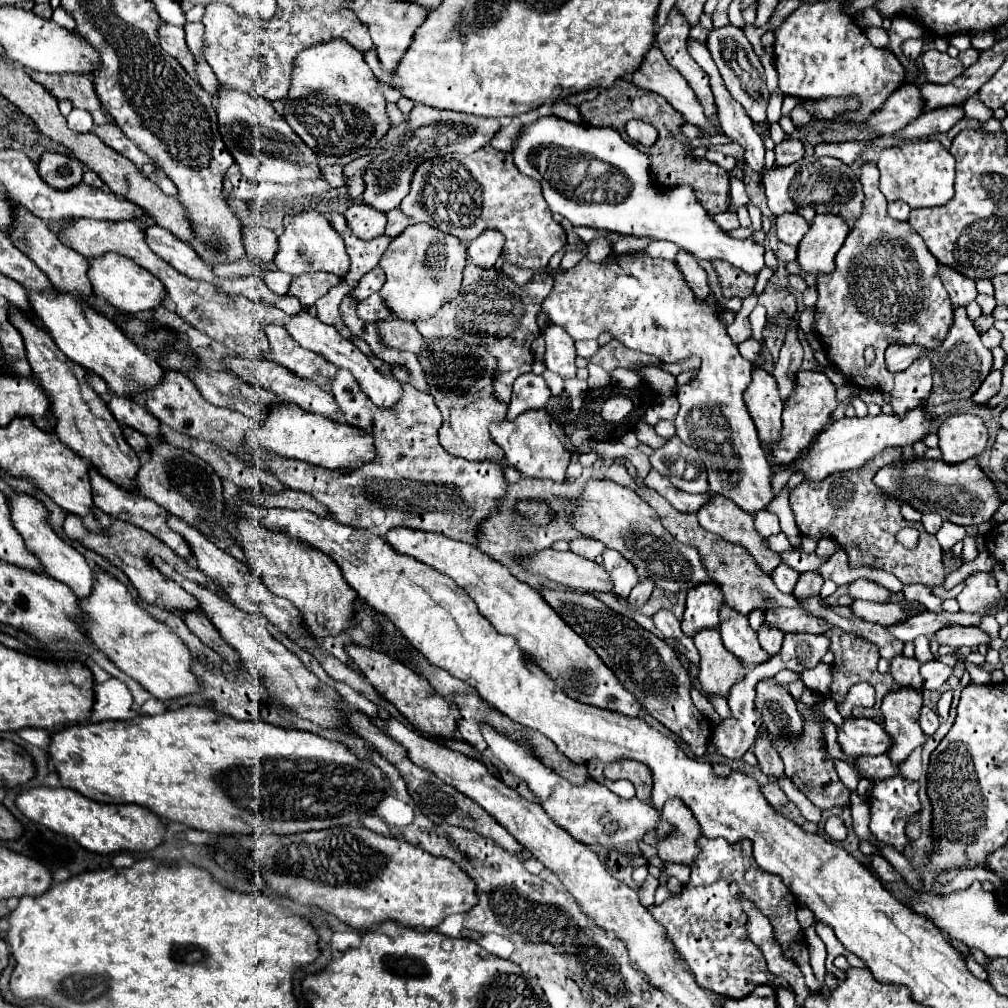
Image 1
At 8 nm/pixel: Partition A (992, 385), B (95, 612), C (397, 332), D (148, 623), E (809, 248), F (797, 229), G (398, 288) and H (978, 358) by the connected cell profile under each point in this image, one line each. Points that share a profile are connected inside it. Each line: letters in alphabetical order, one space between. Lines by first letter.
A
B D
C
E
F
G
H

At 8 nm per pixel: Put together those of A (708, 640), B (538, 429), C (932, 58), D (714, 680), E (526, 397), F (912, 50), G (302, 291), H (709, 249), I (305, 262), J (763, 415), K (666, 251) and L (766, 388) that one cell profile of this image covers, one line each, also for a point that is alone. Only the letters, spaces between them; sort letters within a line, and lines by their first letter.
A D
B
C
E
F
G
H
I
J L
K

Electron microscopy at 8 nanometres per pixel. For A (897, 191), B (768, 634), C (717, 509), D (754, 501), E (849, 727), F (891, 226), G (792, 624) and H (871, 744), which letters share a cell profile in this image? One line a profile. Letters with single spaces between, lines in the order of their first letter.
A
B
C
D
E H
F
G

